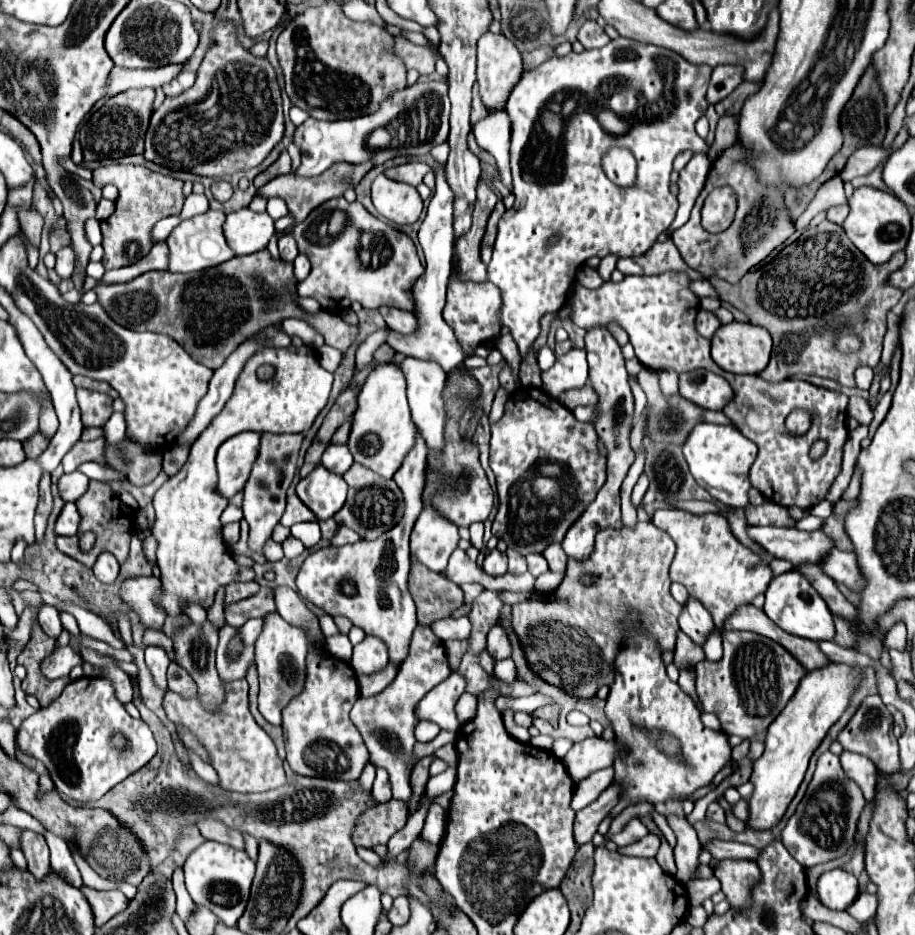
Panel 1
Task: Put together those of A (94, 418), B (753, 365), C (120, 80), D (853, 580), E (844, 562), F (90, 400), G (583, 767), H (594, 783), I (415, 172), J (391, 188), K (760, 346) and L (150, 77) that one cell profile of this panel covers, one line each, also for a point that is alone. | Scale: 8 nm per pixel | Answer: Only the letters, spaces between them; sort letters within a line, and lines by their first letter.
A F
B K
C L
D E
G
H
I
J

